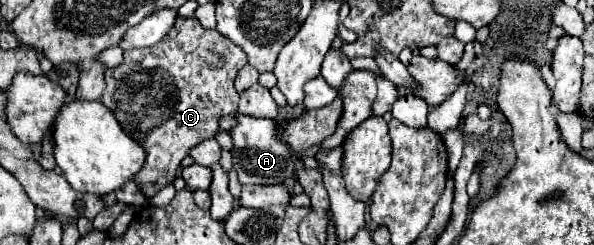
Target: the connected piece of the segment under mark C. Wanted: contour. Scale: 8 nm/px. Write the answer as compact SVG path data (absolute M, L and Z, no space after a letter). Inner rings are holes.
M177 16L173 28L155 46L123 52L123 62L117 68L105 72L107 86L101 96L103 104L115 114L123 132L139 142L147 154L143 168L133 178L147 198L153 198L165 184L175 180L175 172L181 160L187 156L187 150L195 146L195 142L203 142L203 138L215 136L215 132L219 130L217 120L221 116L237 112L239 94L233 88L233 80L245 64L247 56L243 54L243 50L223 38L217 30L205 30L195 16Z

